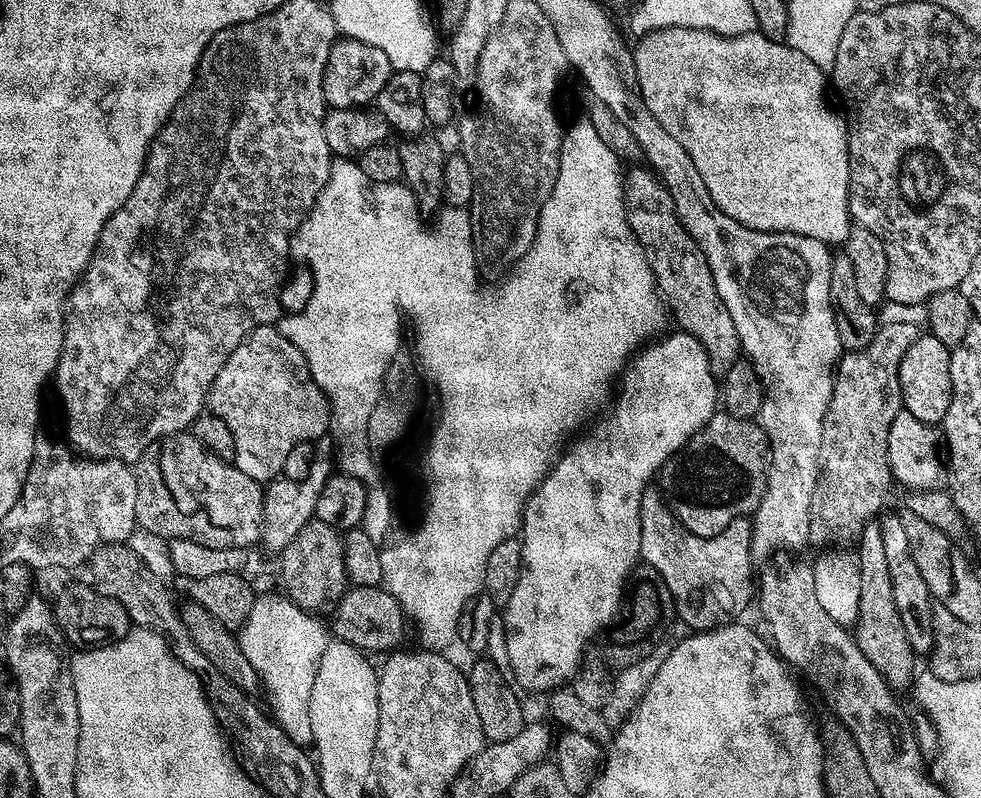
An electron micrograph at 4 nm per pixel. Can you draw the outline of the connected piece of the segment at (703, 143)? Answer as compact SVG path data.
M657 28L655 32L641 35L639 40L640 45L634 48L635 87L646 106L650 106L650 114L654 114L658 123L670 133L670 138L675 138L682 150L690 154L690 162L694 162L694 170L702 174L702 182L706 182L713 202L742 226L759 232L789 232L821 240L827 245L843 245L854 227L848 214L848 121L828 105L828 96L824 93L826 74L818 70L806 54L798 54L798 50L786 42L766 38L759 30L745 36L720 36L706 28Z

